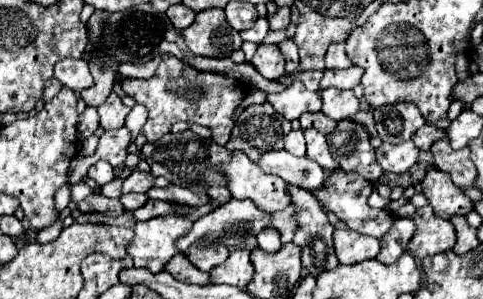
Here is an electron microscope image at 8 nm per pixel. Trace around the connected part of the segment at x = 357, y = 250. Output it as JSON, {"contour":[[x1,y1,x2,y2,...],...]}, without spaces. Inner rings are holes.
{"contour":[[335,229,333,231,333,245,339,263,353,265,365,259,375,259,379,253,379,239,355,233,351,229]]}

